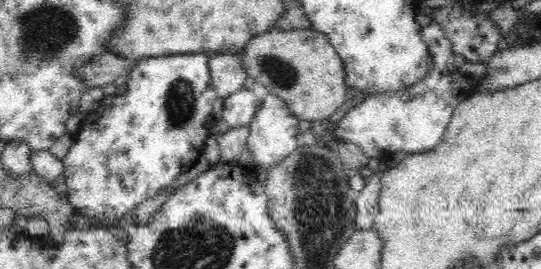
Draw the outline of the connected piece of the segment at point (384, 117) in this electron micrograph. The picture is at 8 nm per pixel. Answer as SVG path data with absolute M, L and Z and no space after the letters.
M431 22L420 27L420 36L429 52L429 73L421 81L414 82L405 89L389 90L365 97L361 103L345 113L334 135L357 144L372 158L380 157L381 153L397 151L420 154L433 149L441 141L453 109L474 93L471 89L461 89L463 80L472 77L460 73L459 66L453 64L455 55L450 41L437 24Z

